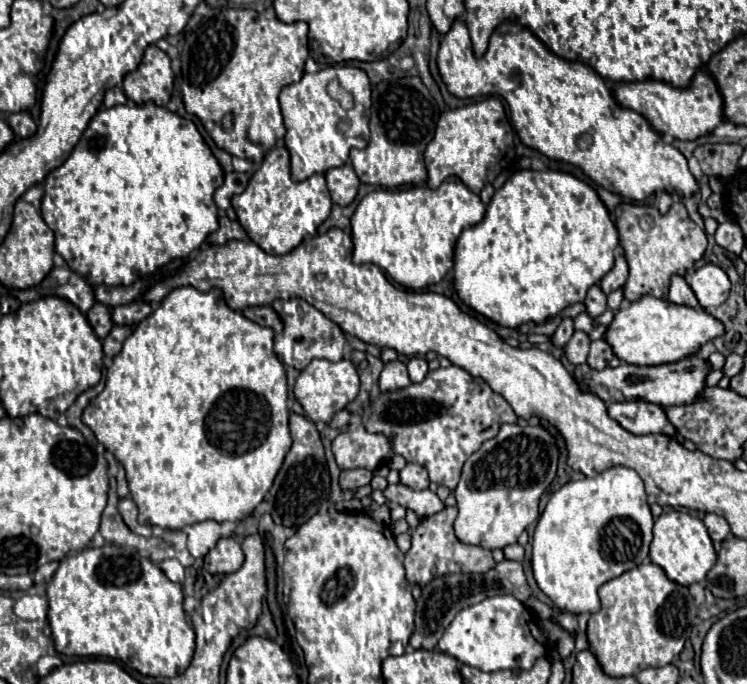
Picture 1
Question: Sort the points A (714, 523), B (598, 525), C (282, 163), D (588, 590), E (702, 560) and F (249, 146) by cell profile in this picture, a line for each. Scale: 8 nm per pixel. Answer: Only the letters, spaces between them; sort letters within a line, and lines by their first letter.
A
B D
C
E
F

